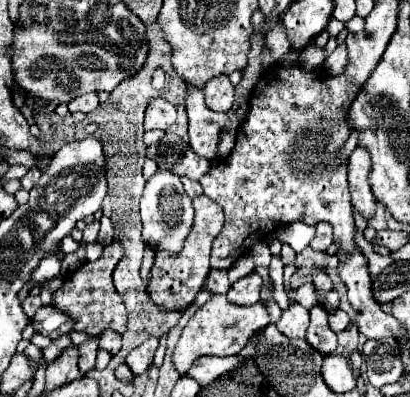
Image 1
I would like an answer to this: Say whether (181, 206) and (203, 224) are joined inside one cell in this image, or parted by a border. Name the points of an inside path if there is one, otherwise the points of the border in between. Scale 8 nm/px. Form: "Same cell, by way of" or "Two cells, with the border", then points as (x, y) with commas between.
Two cells, with the border (155, 250), (164, 248), (173, 254), (178, 254), (182, 250), (184, 241), (193, 225), (195, 211), (192, 200)

